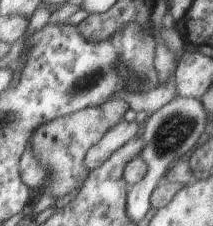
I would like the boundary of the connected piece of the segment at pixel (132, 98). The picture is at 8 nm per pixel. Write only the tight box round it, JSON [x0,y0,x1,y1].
[105,83,177,115]

